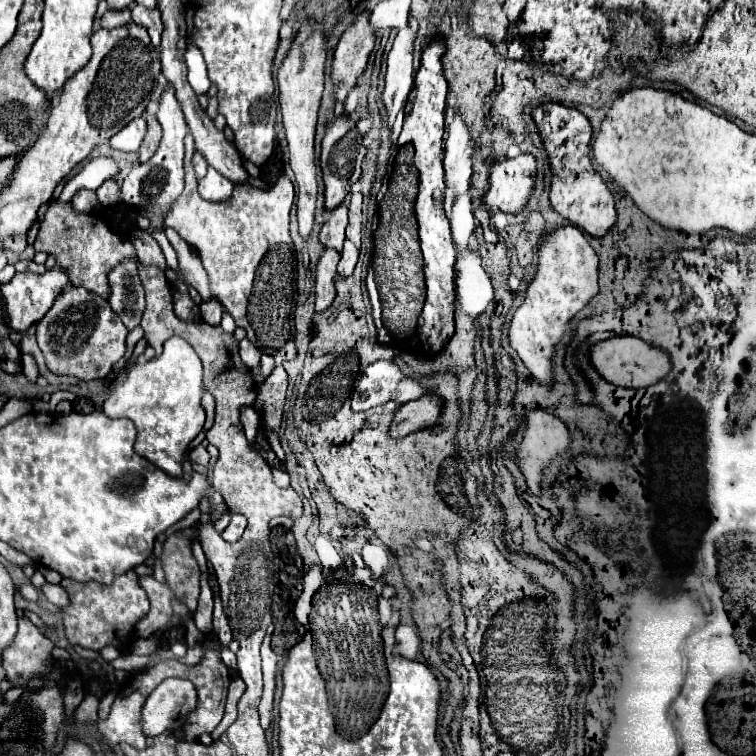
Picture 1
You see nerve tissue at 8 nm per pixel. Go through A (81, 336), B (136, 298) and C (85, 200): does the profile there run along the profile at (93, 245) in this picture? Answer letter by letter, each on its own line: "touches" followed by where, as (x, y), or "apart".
A: touches (90, 291)
B: touches (110, 269)
C: touches (81, 212)

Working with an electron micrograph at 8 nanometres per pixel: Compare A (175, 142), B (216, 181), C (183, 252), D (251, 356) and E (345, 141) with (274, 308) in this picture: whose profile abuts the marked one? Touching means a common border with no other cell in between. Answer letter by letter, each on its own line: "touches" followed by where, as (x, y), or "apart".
A: touches (184, 182)
B: touches (213, 201)
C: touches (197, 255)
D: touches (254, 345)
E: apart

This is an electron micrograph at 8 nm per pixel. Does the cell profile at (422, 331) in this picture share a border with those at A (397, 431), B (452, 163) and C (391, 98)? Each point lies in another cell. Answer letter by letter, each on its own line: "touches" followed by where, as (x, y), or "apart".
A: apart
B: touches (444, 178)
C: touches (409, 92)

